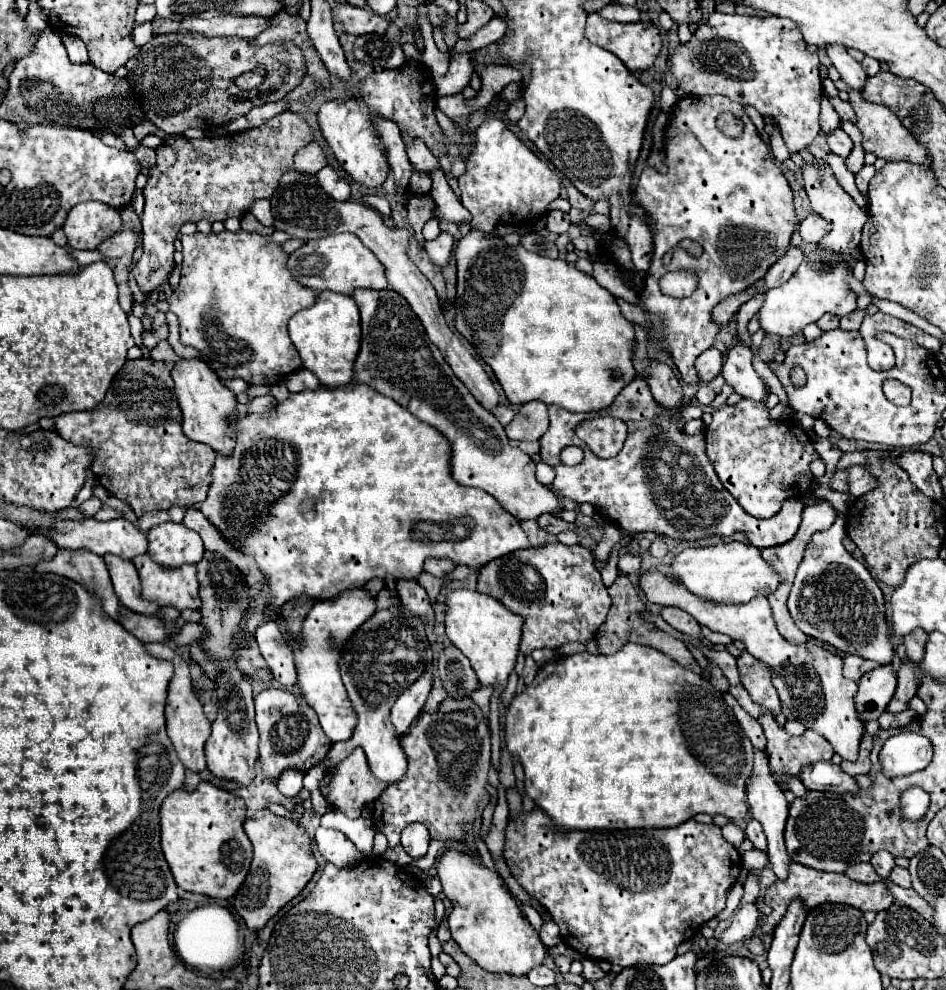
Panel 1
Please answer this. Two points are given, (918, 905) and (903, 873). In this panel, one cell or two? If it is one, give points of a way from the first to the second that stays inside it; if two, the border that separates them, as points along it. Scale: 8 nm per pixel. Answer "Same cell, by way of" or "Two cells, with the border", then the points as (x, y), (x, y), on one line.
Two cells, with the border (889, 877), (895, 884), (898, 884), (898, 887), (906, 889), (912, 887)

